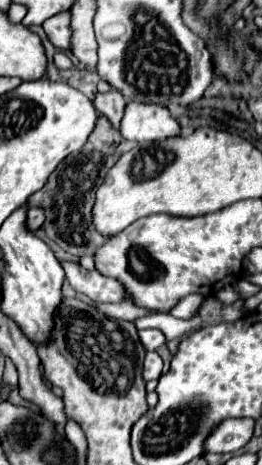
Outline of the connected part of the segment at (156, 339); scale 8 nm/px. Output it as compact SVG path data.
M142 329L140 331L140 341L146 347L146 351L154 351L156 347L160 347L160 345L166 343L164 335L158 329Z

